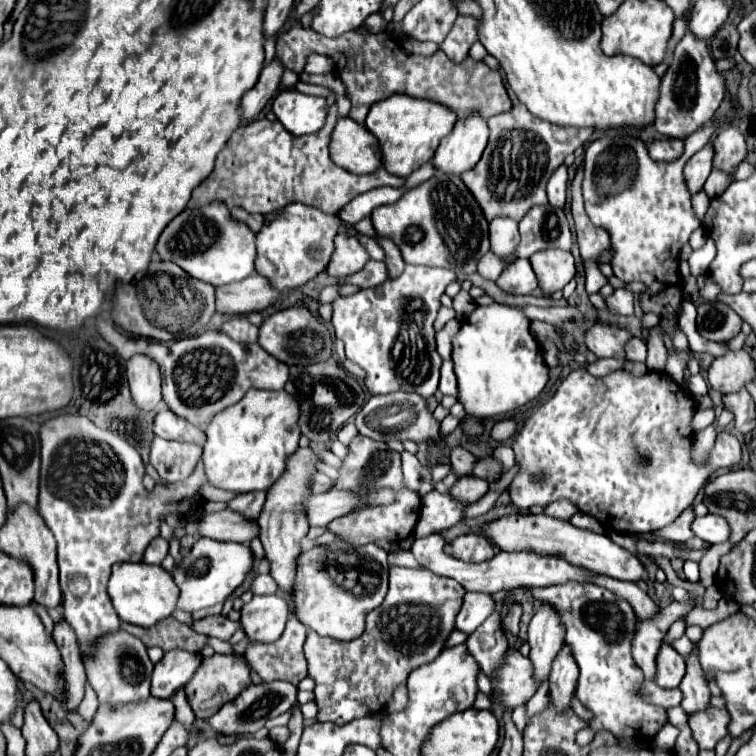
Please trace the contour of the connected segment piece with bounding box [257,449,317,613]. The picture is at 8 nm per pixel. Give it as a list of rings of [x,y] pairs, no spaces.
[[[297,449],[293,457],[287,461],[285,473],[275,481],[273,489],[267,493],[265,507],[259,517],[259,539],[265,549],[265,559],[271,567],[271,577],[277,581],[281,595],[291,607],[291,613],[295,613],[295,601],[293,601],[293,585],[297,575],[297,557],[301,555],[301,541],[307,535],[309,523],[305,521],[305,513],[297,513],[297,505],[301,505],[301,497],[309,497],[309,479],[315,473],[317,457],[311,449]]]

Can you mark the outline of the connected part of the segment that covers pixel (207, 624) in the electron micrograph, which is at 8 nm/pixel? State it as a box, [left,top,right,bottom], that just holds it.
[193,615,239,641]

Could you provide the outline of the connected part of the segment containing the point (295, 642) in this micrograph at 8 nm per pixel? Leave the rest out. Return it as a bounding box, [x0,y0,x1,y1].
[245,616,307,685]

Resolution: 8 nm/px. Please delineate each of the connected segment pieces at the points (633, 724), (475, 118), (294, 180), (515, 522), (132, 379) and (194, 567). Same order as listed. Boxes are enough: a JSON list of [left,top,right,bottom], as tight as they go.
[[531,581,667,745],[433,113,489,173],[189,105,405,215],[485,515,649,581],[127,357,161,413],[171,537,253,613]]

